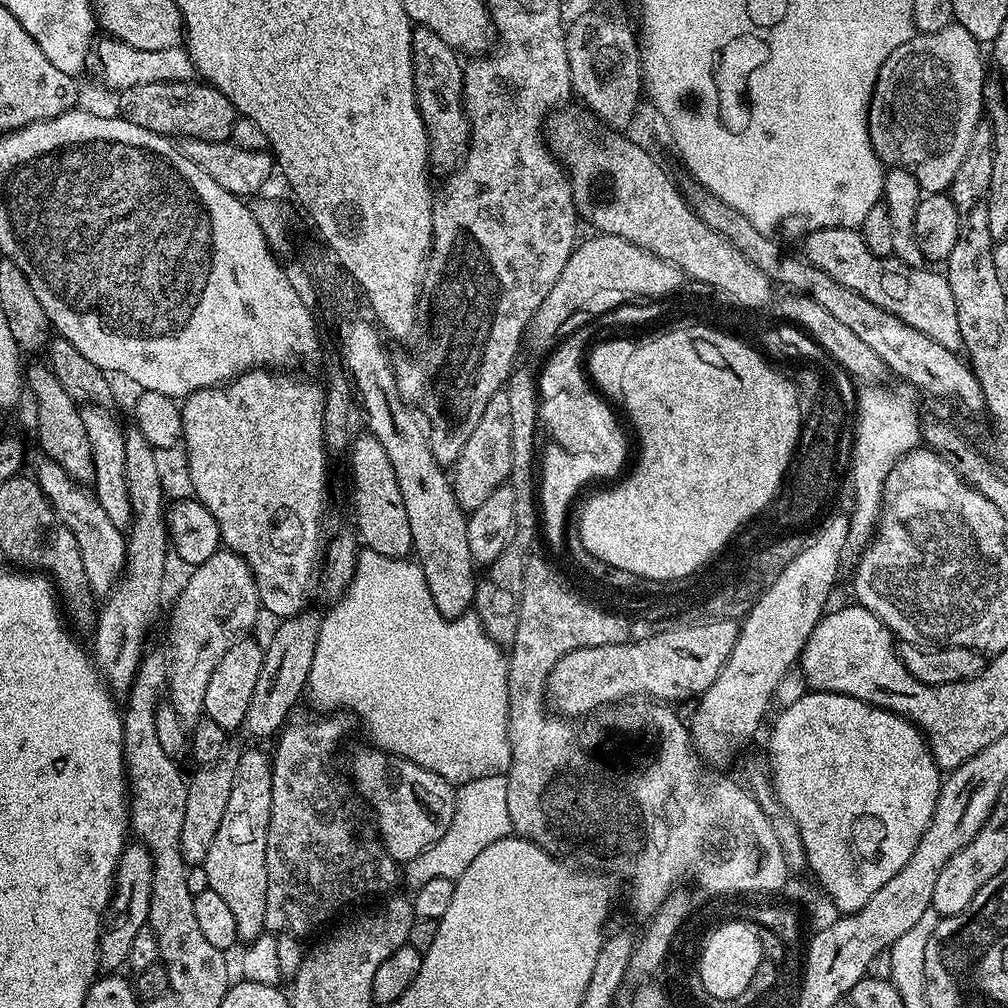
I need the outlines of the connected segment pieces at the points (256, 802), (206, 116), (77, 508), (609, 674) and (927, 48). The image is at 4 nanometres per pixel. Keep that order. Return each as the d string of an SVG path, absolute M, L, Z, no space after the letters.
M246 750L236 760L235 782L231 787L221 825L214 834L214 843L210 846L203 868L207 873L208 889L225 899L226 906L233 911L237 923L237 939L251 942L265 931L266 912L266 838L270 820L270 789L272 787L272 766L269 755L260 750Z
M164 81L130 86L125 92L119 93L119 111L123 119L151 132L157 132L160 136L205 140L219 144L231 141L238 113L230 98L226 98L226 94L222 94L207 82L196 83Z
M44 458L41 461L34 471L36 485L42 490L42 494L48 496L52 513L60 519L62 526L70 530L74 542L78 542L78 554L82 554L82 568L86 570L88 587L96 594L111 592L124 575L125 533L114 526L114 522L110 522L106 510L102 510L95 495L81 481L70 478L70 474L66 474L53 460Z
M735 619L728 620L701 620L699 622L691 622L692 624L680 624L677 626L669 626L665 633L655 634L653 637L643 638L642 641L633 640L627 644L607 644L606 646L590 646L589 648L579 648L578 650L570 650L561 660L556 663L554 670L550 670L548 675L548 690L546 700L549 705L560 716L565 718L576 718L581 714L588 714L601 706L610 702L616 702L620 696L626 697L651 697L659 702L673 702L672 700L688 700L699 697L701 692L705 692L710 686L710 682L714 682L714 678L718 678L718 670L722 670L722 666L726 666L726 658L730 658L730 650L734 650L734 642L740 633L740 624Z
M953 22L937 32L922 32L913 36L910 42L898 46L894 54L882 62L882 70L878 70L866 113L872 149L881 164L899 166L914 174L925 193L947 193L951 189L954 174L958 174L958 166L962 166L962 158L966 158L966 150L970 150L970 138L974 138L974 130L985 115L986 56L980 53L980 48L981 41L976 40L974 34L969 34L961 24Z

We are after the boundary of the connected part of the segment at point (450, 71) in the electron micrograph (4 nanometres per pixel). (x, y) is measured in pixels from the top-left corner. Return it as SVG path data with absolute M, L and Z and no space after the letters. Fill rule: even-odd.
M413 27L412 65L416 105L428 139L428 162L433 173L447 178L464 162L468 152L468 137L472 131L464 113L464 64L461 57L434 30ZM428 80L432 85L428 88Z

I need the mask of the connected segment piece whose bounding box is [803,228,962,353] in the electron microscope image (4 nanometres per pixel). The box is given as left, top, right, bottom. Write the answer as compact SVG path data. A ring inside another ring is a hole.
M823 228L809 232L803 244L808 251L808 263L830 274L834 282L842 282L842 286L854 290L854 294L862 294L862 298L874 302L874 306L902 318L906 326L914 326L914 330L920 330L926 338L934 338L938 346L954 353L961 351L958 306L954 306L954 294L950 294L950 282L943 271L931 272L928 266L911 268L893 255L875 256L854 228Z

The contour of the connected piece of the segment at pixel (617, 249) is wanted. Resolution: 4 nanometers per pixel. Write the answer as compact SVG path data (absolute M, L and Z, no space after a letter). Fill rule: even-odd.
M592 234L589 240L581 239L572 249L566 266L562 266L558 282L554 282L550 294L542 298L542 306L532 316L530 340L532 336L538 347L547 349L548 340L555 341L561 335L560 327L571 316L576 316L587 308L592 308L603 300L603 307L608 310L641 298L648 302L659 301L671 292L678 291L680 283L685 283L685 280L686 277L678 266L658 258L653 252L647 252L645 248L634 246L634 242L626 242L626 238Z

